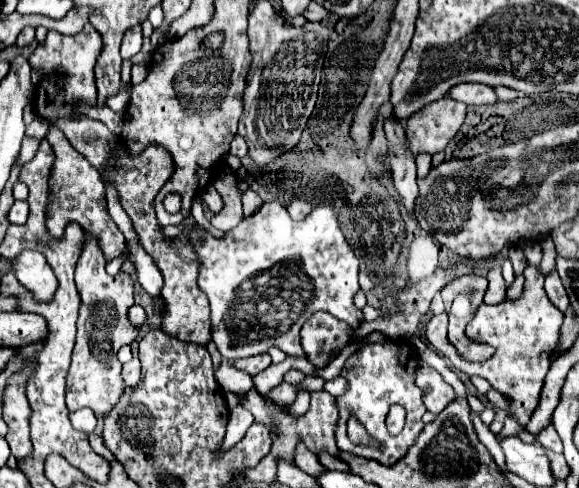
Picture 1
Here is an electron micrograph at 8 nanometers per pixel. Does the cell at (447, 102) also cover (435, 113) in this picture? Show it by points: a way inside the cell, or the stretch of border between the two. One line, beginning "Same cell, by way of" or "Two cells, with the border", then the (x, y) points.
Same cell, by way of (439, 107)

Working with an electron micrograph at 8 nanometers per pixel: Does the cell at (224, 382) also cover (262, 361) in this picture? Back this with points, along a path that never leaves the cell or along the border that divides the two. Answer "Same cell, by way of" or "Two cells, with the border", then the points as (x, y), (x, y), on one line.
Two cells, with the border (233, 362), (235, 368), (238, 368), (240, 371), (247, 372), (247, 374), (250, 374), (253, 377)

